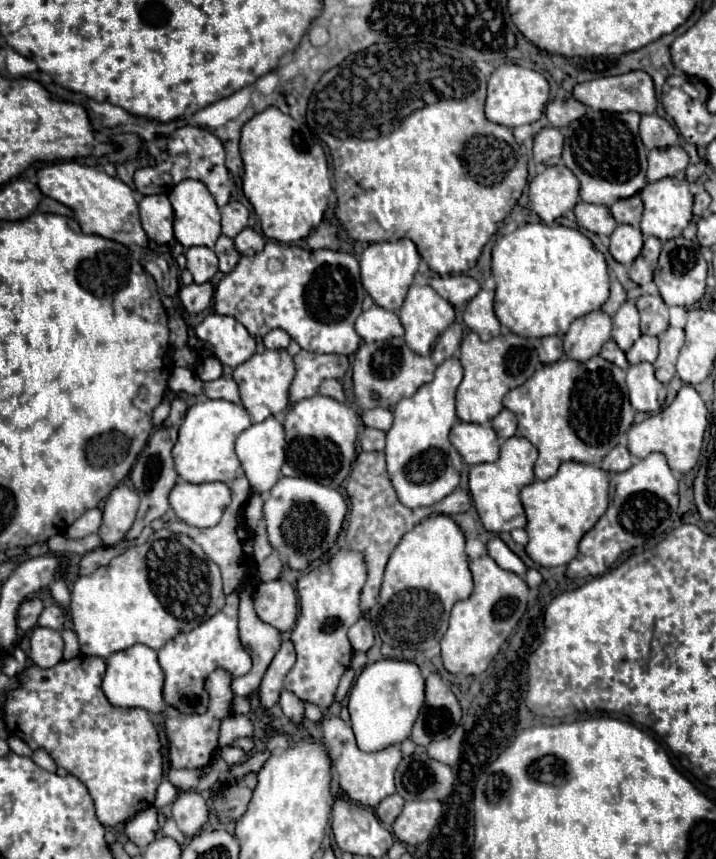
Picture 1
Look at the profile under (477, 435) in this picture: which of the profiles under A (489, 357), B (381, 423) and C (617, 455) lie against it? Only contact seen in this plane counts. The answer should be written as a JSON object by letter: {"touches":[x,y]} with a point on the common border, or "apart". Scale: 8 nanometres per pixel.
{"A":{"touches":[473,423]},"B":"apart","C":"apart"}

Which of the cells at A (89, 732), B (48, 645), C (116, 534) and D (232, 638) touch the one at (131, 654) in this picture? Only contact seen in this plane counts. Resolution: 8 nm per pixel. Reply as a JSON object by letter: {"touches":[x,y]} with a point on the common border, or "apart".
{"A":{"touches":[118,705]},"B":"apart","C":"apart","D":{"touches":[164,677]}}

